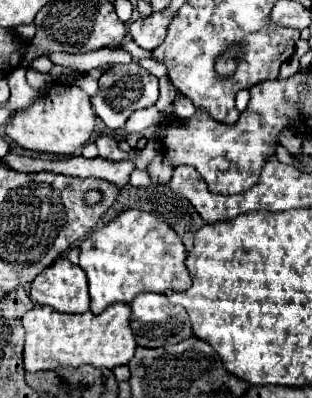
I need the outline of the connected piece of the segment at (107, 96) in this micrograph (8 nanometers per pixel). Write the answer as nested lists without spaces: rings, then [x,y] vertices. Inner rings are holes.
[[[132,62],[132,64],[116,64],[110,70],[106,70],[100,78],[98,78],[98,94],[90,98],[92,108],[96,112],[96,116],[106,124],[108,130],[118,132],[124,130],[126,120],[130,118],[132,112],[146,108],[146,106],[154,106],[158,100],[158,78],[152,76],[148,70],[144,70],[140,64]]]

